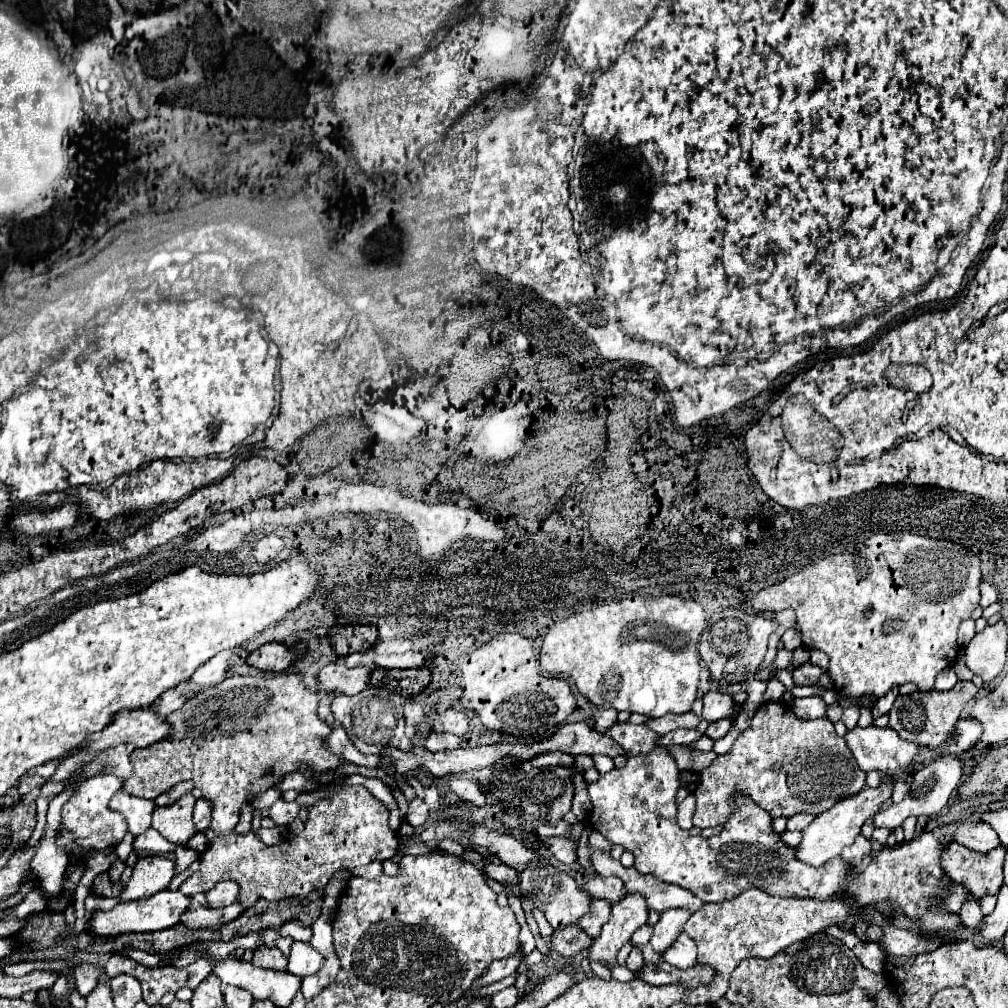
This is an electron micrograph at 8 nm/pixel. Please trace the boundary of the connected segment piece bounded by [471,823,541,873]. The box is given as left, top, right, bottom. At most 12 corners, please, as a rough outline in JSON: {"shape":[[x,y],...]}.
{"shape":[[471,827],[471,843],[485,847],[517,873],[541,863],[523,841]]}

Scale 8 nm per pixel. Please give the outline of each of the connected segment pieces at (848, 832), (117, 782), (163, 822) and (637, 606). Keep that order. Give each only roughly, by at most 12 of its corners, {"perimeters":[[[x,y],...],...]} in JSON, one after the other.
{"perimeters":[[[893,781],[837,801],[803,831],[797,859],[823,865],[861,833]],[[95,775],[61,809],[89,853],[112,850],[127,823],[107,807],[123,779]],[[187,793],[171,807],[155,807],[153,827],[185,845],[197,833],[195,801]],[[627,595],[551,625],[541,669],[599,709],[687,713],[703,607]]]}

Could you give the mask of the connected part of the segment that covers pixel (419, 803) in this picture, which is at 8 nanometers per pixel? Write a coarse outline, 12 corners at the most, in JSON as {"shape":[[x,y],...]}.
{"shape":[[415,797],[409,803],[407,823],[421,827],[427,821],[429,807]]}

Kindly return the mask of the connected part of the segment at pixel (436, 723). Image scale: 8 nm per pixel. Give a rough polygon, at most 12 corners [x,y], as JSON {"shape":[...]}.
{"shape":[[445,709],[433,719],[439,733],[465,735],[469,721],[463,711]]}

